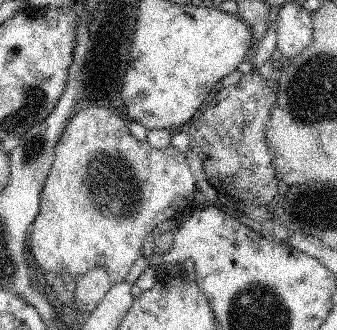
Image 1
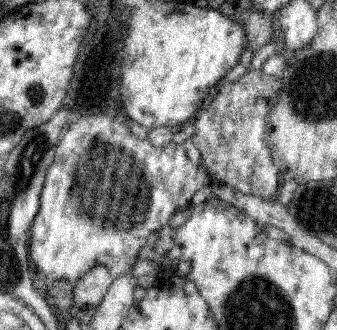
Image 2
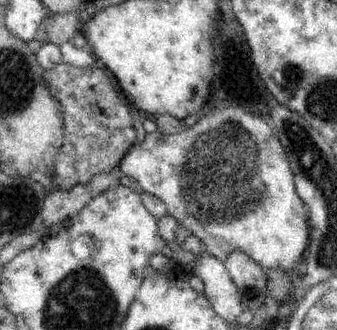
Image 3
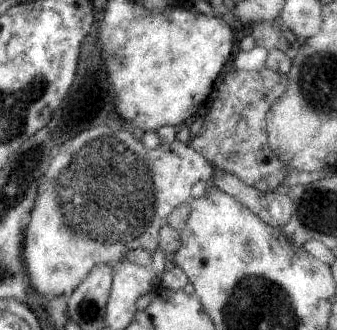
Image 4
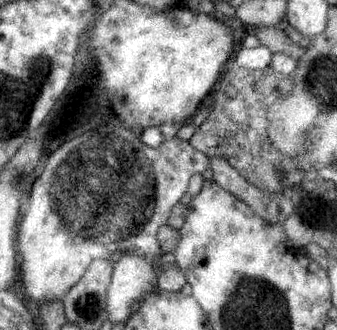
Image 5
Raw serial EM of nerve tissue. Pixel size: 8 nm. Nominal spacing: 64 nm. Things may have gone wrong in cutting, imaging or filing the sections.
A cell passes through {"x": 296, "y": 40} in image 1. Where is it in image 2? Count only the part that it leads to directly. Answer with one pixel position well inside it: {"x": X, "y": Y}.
{"x": 298, "y": 25}

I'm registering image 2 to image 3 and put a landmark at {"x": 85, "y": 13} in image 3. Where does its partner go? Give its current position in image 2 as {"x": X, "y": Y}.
{"x": 239, "y": 20}

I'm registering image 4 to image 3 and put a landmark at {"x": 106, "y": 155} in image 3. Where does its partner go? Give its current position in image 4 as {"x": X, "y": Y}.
{"x": 225, "y": 163}

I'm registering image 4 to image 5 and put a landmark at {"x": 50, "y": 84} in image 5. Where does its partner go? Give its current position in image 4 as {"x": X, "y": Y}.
{"x": 48, "y": 90}

